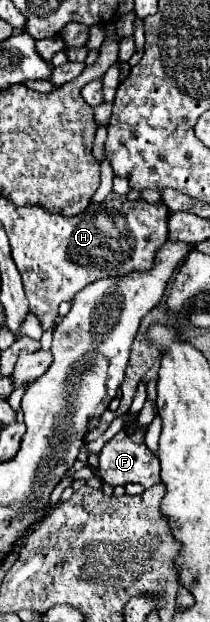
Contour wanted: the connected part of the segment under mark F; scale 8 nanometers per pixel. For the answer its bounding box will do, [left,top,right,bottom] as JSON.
[99,429,159,487]

